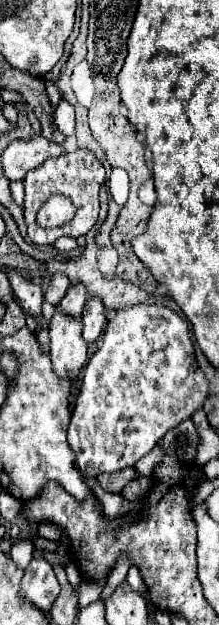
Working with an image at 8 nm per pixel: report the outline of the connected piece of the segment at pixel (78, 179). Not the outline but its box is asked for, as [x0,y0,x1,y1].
[24,149,104,245]

